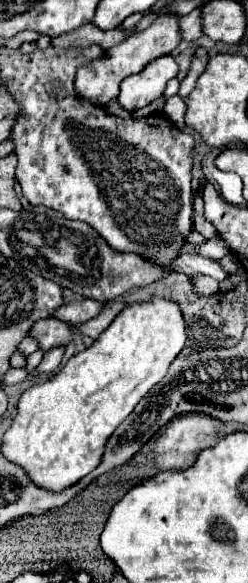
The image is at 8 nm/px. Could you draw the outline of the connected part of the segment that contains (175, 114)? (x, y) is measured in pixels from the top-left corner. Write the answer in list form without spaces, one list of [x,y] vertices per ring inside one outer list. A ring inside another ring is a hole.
[[[178,95],[168,97],[166,107],[164,107],[164,113],[168,113],[168,119],[172,119],[172,121],[174,121],[174,125],[176,125],[178,129],[182,129],[182,131],[186,131],[186,129],[188,129],[188,127],[184,125],[186,105],[184,105],[184,101],[182,101]]]

